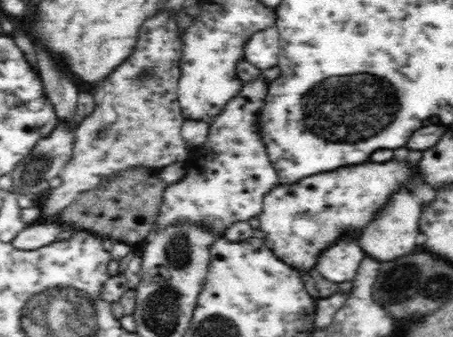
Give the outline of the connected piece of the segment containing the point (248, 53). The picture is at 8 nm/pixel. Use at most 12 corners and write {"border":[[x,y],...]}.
{"border":[[272,25],[247,40],[244,58],[259,69],[276,66],[278,30]]}

